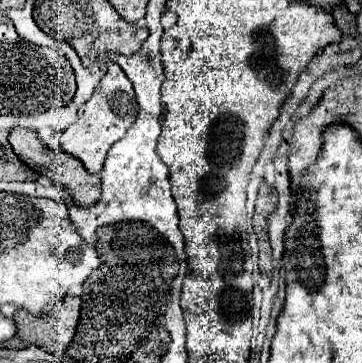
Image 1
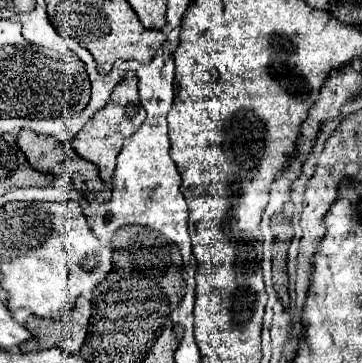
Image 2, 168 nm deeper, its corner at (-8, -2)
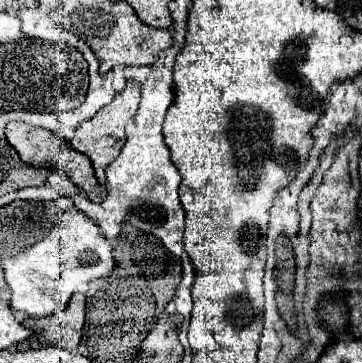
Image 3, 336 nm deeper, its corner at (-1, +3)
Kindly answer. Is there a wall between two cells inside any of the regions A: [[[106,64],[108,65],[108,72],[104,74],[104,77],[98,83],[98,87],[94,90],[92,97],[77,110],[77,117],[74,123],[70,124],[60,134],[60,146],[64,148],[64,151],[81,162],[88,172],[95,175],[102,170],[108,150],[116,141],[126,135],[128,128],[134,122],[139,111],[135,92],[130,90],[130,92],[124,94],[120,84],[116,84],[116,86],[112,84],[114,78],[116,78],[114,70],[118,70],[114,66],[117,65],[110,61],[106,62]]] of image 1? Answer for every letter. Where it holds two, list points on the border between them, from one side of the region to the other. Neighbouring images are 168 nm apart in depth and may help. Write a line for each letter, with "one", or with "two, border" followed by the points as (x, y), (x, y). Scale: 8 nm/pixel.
A: one

